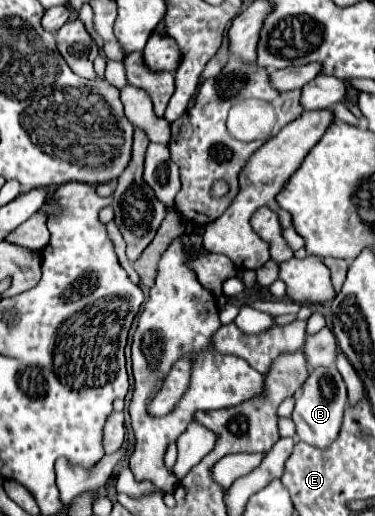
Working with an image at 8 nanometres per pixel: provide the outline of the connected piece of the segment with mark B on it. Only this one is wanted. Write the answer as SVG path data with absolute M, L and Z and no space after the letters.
M335 366L329 368L313 368L309 372L309 378L303 382L301 396L295 402L293 410L293 422L295 422L295 432L301 442L313 444L317 448L327 448L335 438L343 422L343 410L347 406L347 388L345 382Z

